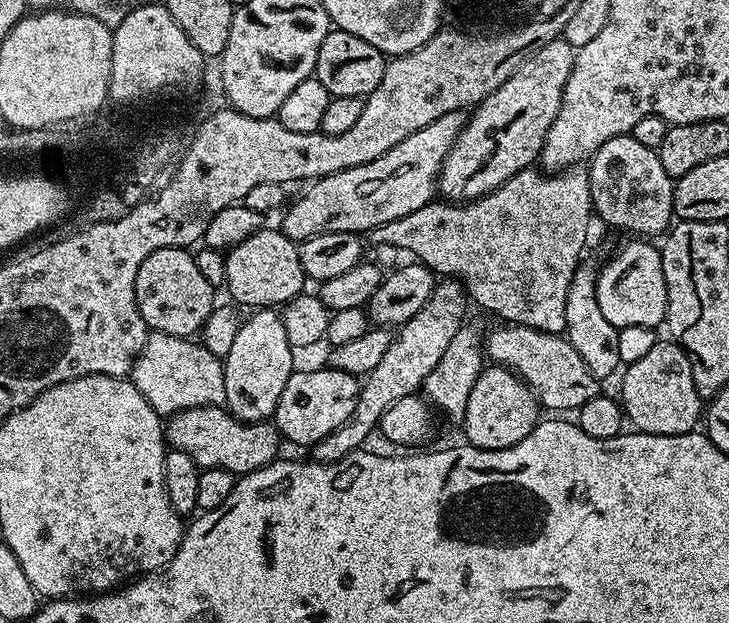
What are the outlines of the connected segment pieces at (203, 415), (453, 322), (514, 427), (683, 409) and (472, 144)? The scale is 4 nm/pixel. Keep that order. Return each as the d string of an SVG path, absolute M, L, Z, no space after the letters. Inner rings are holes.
M224 406L187 408L184 412L177 412L167 421L166 440L175 451L190 454L202 470L221 468L237 474L253 472L271 464L281 455L282 445L282 437L275 423L246 424Z
M444 278L437 283L434 294L430 294L430 302L414 314L404 324L399 325L398 331L393 335L390 350L382 357L382 362L374 366L360 386L360 397L356 403L356 412L338 430L334 430L326 438L311 445L310 456L313 461L327 462L341 460L346 454L365 447L364 439L371 432L377 431L382 414L398 402L398 398L419 393L424 387L424 379L442 362L442 354L446 354L446 346L450 346L454 334L463 328L466 323L464 315L470 308L470 301L465 293L464 285L455 278Z
M488 366L483 369L470 390L470 402L466 402L466 414L462 421L464 436L469 445L482 450L502 450L520 444L541 419L542 409L536 395L523 380L508 368Z
M675 342L656 343L638 362L623 369L624 381L620 384L618 399L627 423L637 432L659 436L677 436L691 432L702 416L702 401L694 386L688 353Z
M564 39L549 42L538 50L490 98L486 98L475 108L471 109L467 117L464 129L458 134L454 146L446 154L444 165L440 168L440 178L438 181L438 192L445 201L467 202L477 200L480 196L485 196L493 192L502 182L514 178L524 168L531 168L539 161L540 151L546 142L546 134L562 106L562 90L566 90L566 78L570 78L570 70L574 70L574 58L576 49L570 46L570 42Z

